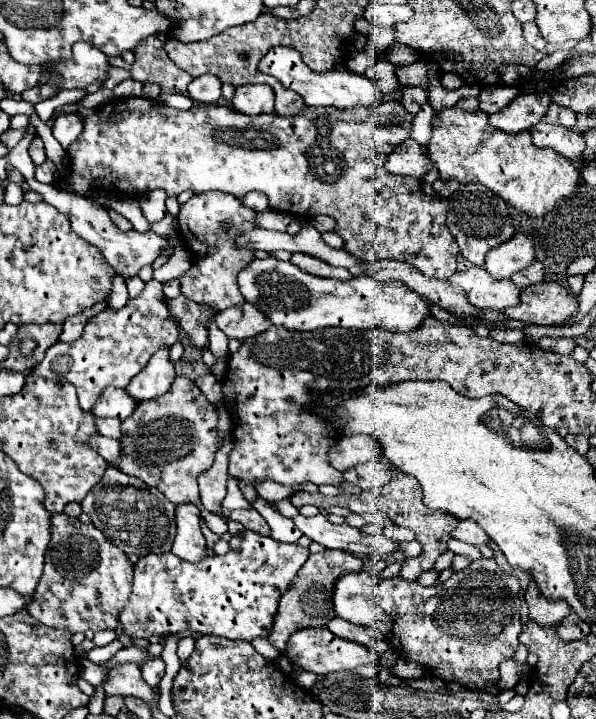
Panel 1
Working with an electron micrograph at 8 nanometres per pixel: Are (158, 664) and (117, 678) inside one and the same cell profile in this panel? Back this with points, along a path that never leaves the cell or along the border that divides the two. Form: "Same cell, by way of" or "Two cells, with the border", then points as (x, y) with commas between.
Two cells, with the border (141, 666), (141, 672), (144, 681), (146, 681), (146, 683), (148, 683), (150, 687), (156, 688)

